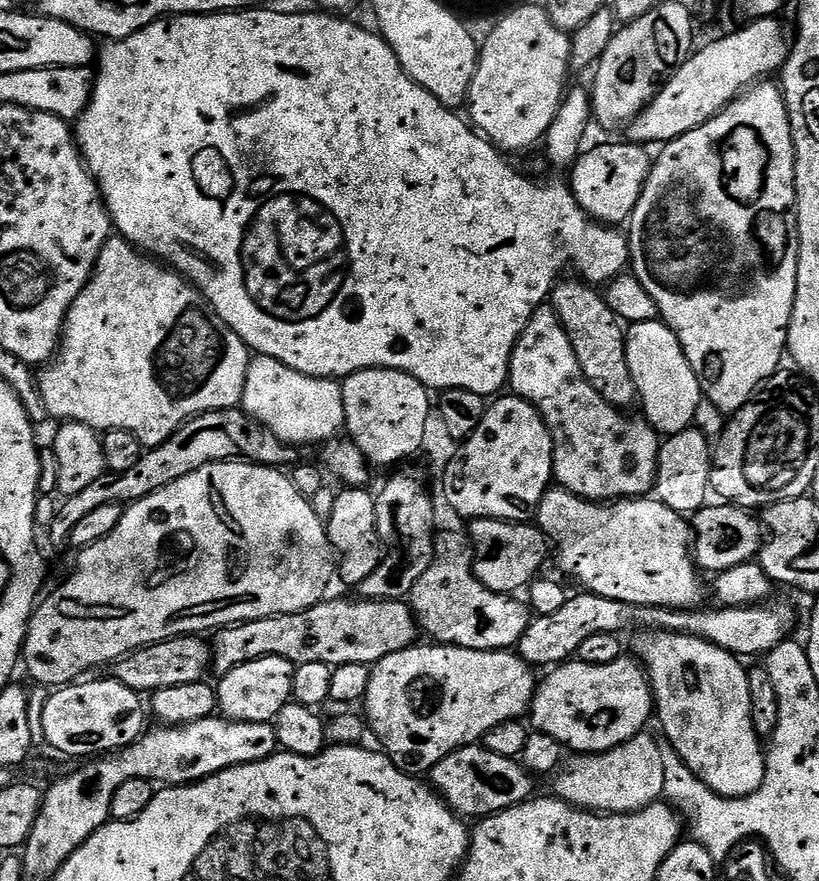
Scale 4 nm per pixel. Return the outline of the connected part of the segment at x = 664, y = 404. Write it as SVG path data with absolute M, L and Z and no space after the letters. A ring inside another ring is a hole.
M655 319L650 322L631 325L627 329L626 339L628 342L626 354L628 355L630 374L634 378L639 407L644 407L643 419L647 420L656 432L665 437L673 436L682 430L693 427L692 419L700 405L702 393L698 378L675 334L668 329L667 324Z

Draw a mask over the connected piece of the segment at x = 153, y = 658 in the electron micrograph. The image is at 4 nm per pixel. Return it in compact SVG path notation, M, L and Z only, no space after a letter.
M203 635L175 636L157 644L147 644L136 652L130 652L111 665L111 675L120 684L141 694L166 690L170 686L198 684L212 668L212 645Z

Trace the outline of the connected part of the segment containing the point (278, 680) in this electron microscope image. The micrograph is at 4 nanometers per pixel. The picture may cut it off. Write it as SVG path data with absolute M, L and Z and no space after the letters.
M267 656L246 662L219 677L216 688L218 712L225 720L238 722L272 722L292 700L292 673L294 665L286 658Z

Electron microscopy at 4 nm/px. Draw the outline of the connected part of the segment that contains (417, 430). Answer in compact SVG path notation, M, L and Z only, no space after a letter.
M367 368L353 376L343 377L342 402L347 439L354 441L369 465L403 465L423 446L426 416L434 410L428 402L429 389L409 372L393 368Z

